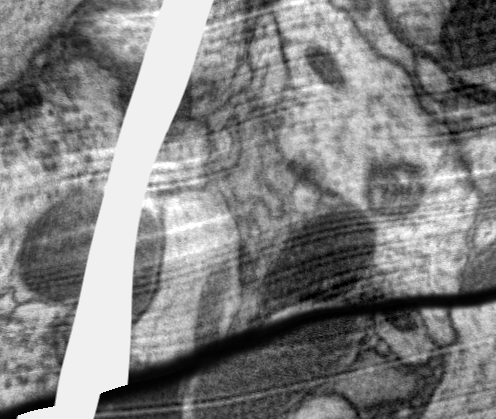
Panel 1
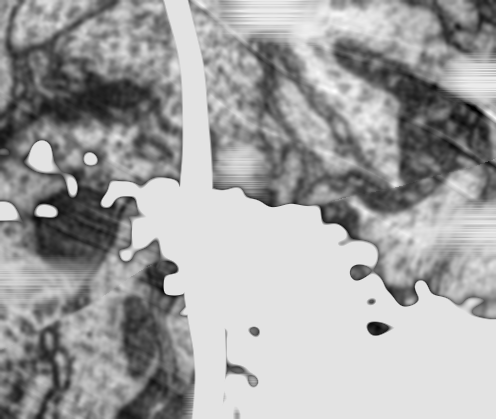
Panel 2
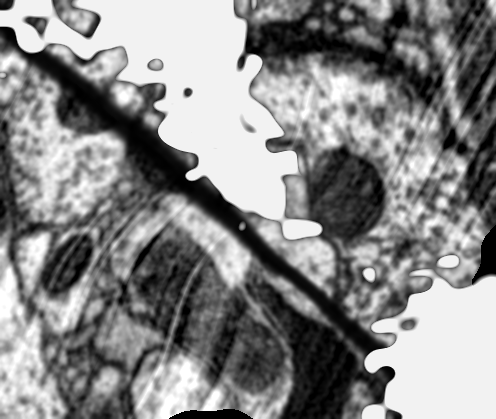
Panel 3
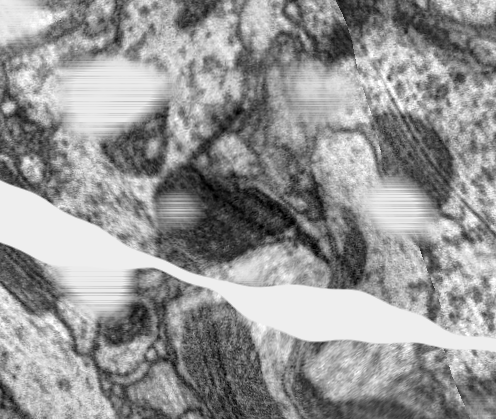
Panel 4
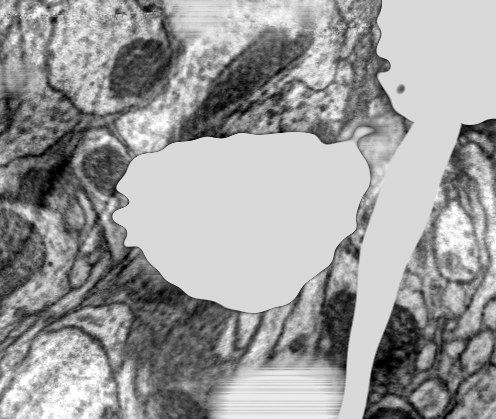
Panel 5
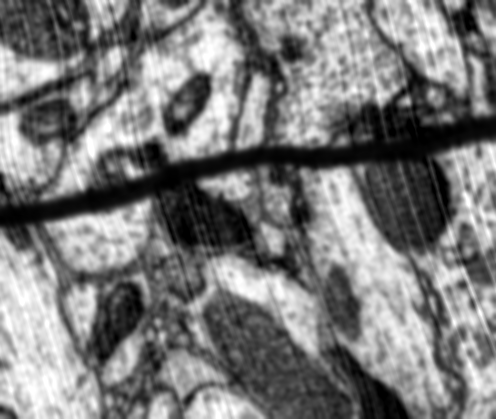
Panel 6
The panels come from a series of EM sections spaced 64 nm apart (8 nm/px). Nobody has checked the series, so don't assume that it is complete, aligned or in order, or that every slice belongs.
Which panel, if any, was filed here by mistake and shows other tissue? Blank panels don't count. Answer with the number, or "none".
5

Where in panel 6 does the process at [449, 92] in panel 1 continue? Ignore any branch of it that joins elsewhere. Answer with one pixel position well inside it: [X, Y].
[111, 63]

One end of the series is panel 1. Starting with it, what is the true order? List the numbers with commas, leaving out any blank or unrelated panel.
1, 4, 3, 6, 2

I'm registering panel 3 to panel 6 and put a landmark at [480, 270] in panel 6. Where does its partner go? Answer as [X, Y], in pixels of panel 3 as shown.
[405, 251]

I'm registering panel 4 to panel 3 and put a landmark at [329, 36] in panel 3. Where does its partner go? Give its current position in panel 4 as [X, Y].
[409, 19]

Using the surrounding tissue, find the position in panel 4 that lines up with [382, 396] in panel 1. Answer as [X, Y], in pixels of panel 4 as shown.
[155, 406]

